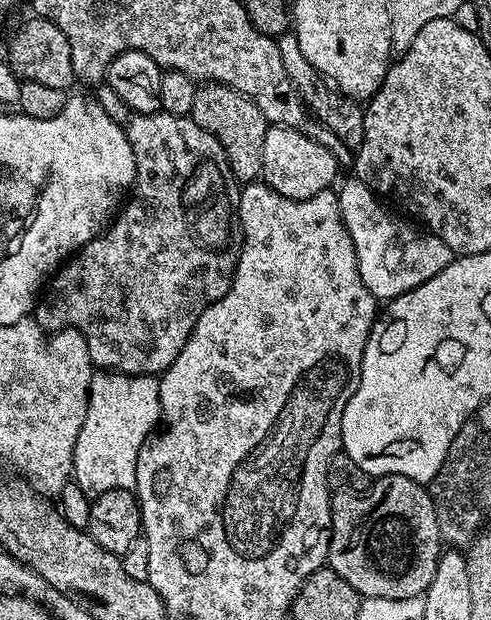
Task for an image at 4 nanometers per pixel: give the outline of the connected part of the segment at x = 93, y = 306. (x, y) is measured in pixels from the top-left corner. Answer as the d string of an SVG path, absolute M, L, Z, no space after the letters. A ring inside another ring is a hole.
M102 84L97 87L97 90L96 97L100 108L104 108L104 112L108 112L108 116L112 116L112 120L116 120L116 124L122 126L128 136L128 144L132 144L132 156L136 160L136 176L134 177L132 193L129 195L125 205L121 207L120 213L111 221L108 229L99 234L97 238L92 239L88 244L84 244L81 250L77 251L49 279L40 301L32 311L32 317L38 326L47 332L67 328L79 330L88 343L91 362L94 363L95 367L101 368L103 371L158 376L161 375L163 370L168 369L172 364L172 360L176 360L176 356L182 351L188 339L190 339L192 328L196 324L196 320L200 320L204 308L208 308L216 300L220 300L220 296L224 296L224 292L228 292L228 288L232 284L238 257L242 251L242 225L238 215L240 183L230 171L230 165L220 140L216 136L212 136L212 132L200 128L200 124L196 124L193 118L176 116L165 112L157 114L136 112L132 108L128 108L128 104L124 104L124 100L120 100L120 96L116 96L116 92L112 92L110 86Z

